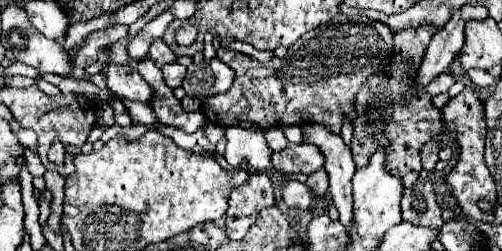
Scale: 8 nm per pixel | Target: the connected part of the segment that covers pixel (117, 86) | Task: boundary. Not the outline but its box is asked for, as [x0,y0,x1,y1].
[103,66,153,104]

